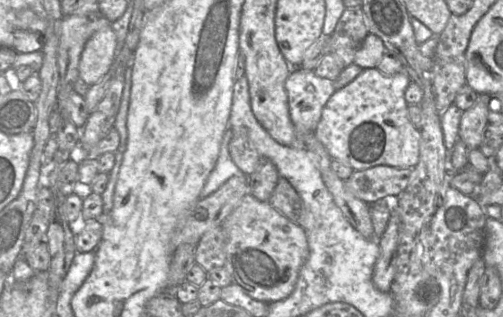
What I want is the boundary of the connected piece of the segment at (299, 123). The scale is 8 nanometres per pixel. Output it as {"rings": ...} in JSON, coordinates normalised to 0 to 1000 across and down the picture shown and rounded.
{"rings":[[[581,215],[567,281],[588,423],[584,461],[604,464],[606,432],[626,420],[640,347],[668,287],[666,256],[634,243],[622,221]]]}

